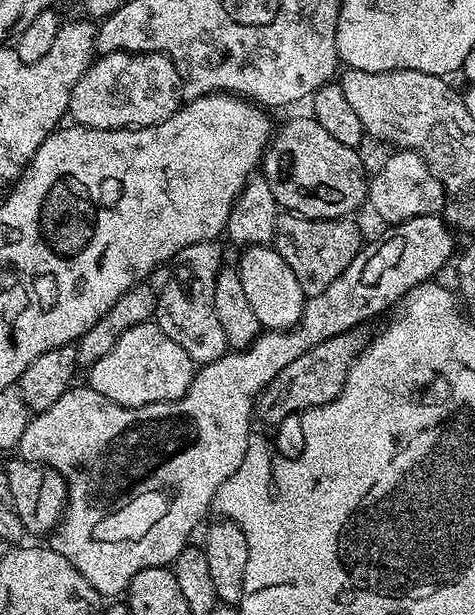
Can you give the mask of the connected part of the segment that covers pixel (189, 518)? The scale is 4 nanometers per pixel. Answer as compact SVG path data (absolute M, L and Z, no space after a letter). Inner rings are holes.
M442 215L412 217L408 221L397 224L393 231L394 235L388 236L375 251L368 252L369 250L367 250L365 254L360 253L357 255L352 261L352 265L348 265L348 269L344 269L344 273L340 277L336 277L336 281L332 281L332 285L328 285L328 289L324 289L324 293L309 296L302 310L302 319L293 329L289 331L263 330L258 338L251 341L246 347L231 350L211 363L201 364L197 368L188 393L184 393L184 397L180 397L176 401L164 401L163 403L153 403L143 407L121 407L112 401L108 401L108 397L100 397L100 393L96 393L88 385L82 385L82 387L74 385L71 386L69 391L64 393L64 397L60 397L60 401L56 401L56 405L37 412L31 418L30 424L24 429L24 437L20 437L18 442L17 454L33 463L41 463L44 467L56 469L66 482L66 510L63 511L62 519L58 522L58 526L54 528L49 536L48 546L56 553L60 553L60 557L68 557L68 561L72 561L72 565L76 565L78 572L98 590L99 595L103 597L109 597L109 595L121 596L126 588L130 586L132 577L136 577L136 573L140 573L149 567L165 567L173 564L175 557L188 546L191 542L190 534L197 529L198 522L206 515L206 510L208 512L211 510L216 497L216 489L220 489L220 485L224 485L224 481L228 481L228 477L232 477L232 473L236 473L236 469L240 469L240 461L244 461L244 453L248 449L248 441L252 438L250 418L252 420L255 418L258 395L266 388L267 383L272 382L276 377L276 373L280 373L280 369L284 369L284 365L296 361L296 357L300 357L300 353L308 353L308 349L320 345L320 341L328 341L328 337L336 337L345 331L361 328L363 325L366 325L362 323L376 318L377 315L384 314L389 307L395 306L394 308L397 308L409 296L412 289L416 289L421 283L431 282L437 276L434 274L450 258L450 262L455 258L454 238L456 238L456 235ZM158 498L164 500L160 504L154 503ZM138 502L146 504L143 507L130 507L133 503Z

